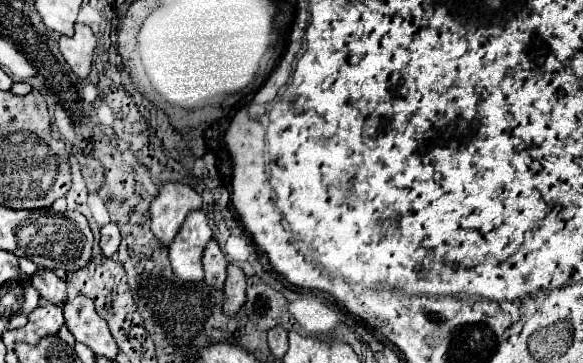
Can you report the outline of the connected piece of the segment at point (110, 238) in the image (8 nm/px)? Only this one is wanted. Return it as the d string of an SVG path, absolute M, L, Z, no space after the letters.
M111 222L101 228L101 250L105 256L113 256L119 248L119 242L121 242L121 234L119 234L117 224Z

